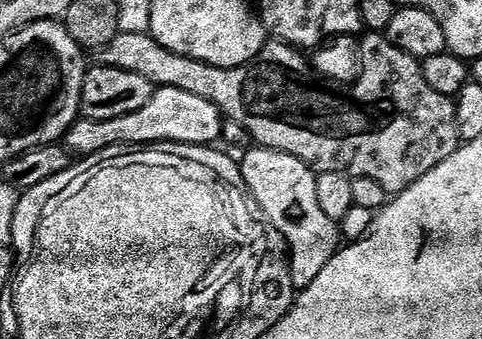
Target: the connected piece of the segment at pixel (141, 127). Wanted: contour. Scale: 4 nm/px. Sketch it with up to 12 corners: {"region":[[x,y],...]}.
{"region":[[156,88],[141,111],[80,119],[65,141],[94,158],[113,144],[214,146],[225,118],[209,99]]}

